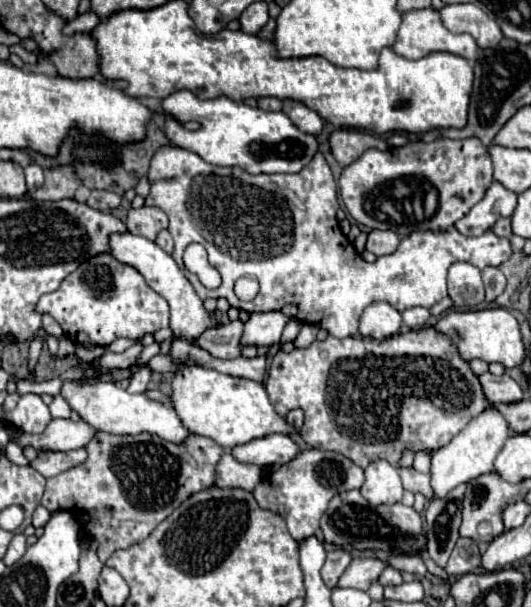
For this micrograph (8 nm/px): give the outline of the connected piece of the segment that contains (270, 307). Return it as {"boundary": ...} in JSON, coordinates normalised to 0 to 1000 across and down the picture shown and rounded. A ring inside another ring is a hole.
{"boundary":[[[301,242],[286,265],[282,265],[282,321],[275,325],[275,338],[301,341],[316,361],[316,381],[328,390],[328,414],[324,427],[335,433],[335,440],[347,446],[362,473],[369,476],[377,493],[392,489],[422,489],[429,499],[444,509],[460,509],[467,516],[478,512],[524,512],[539,499],[561,502],[561,529],[569,532],[595,532],[599,539],[614,542],[625,555],[663,555],[674,549],[674,526],[689,502],[704,496],[727,496],[750,512],[761,512],[768,506],[802,506],[810,509],[817,499],[832,496],[844,488],[840,446],[859,430],[889,430],[900,443],[911,443],[919,437],[945,437],[960,427],[964,404],[953,390],[934,390],[927,381],[915,381],[900,390],[874,390],[855,374],[847,374],[840,384],[817,384],[817,381],[780,381],[768,390],[761,390],[750,404],[750,410],[734,420],[712,423],[704,433],[689,433],[667,404],[652,394],[652,387],[640,381],[640,371],[633,364],[637,348],[637,321],[633,321],[633,298],[625,292],[625,282],[610,262],[610,255],[599,249],[584,272],[554,288],[471,288],[452,275],[407,275],[377,262],[369,252],[335,245],[335,242]],[[358,400],[377,400],[388,407],[395,433],[414,446],[418,470],[411,476],[388,476],[377,470],[373,456],[358,450],[343,433],[343,417]],[[475,450],[486,466],[490,479],[482,493],[475,496],[452,496],[441,486],[441,466],[452,453]]]}

